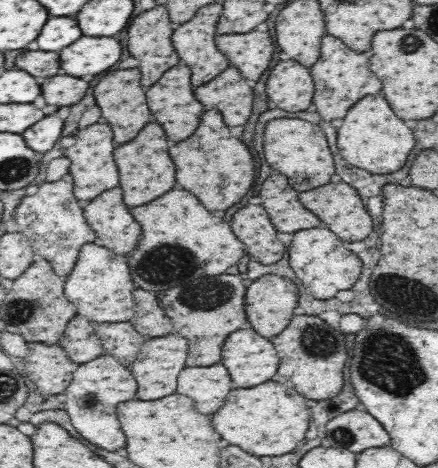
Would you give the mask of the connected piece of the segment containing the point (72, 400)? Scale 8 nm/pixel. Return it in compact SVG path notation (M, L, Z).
M105 352L104 356L98 356L90 362L78 365L73 372L72 382L64 392L66 401L61 407L68 412L72 425L82 439L86 439L98 448L114 452L126 446L126 438L116 416L116 404L132 400L136 388L138 384L132 372L126 366L122 366L117 358L112 358Z

